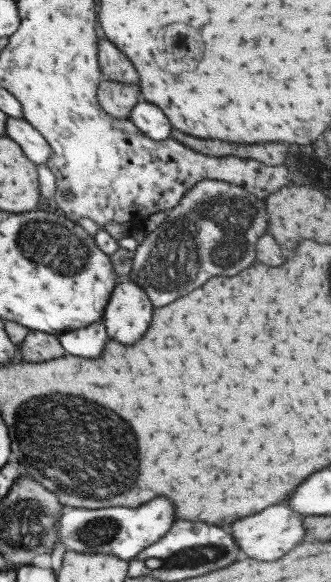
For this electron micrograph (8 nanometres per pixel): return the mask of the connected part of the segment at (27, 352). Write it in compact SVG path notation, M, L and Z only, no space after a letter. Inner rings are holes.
M31 331L19 346L23 361L43 362L67 354L56 335Z

